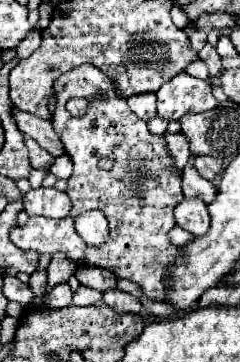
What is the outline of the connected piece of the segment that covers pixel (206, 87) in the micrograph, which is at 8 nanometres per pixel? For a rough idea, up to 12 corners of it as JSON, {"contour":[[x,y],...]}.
{"contour":[[186,72],[158,92],[158,116],[180,120],[216,98],[206,80]]}

